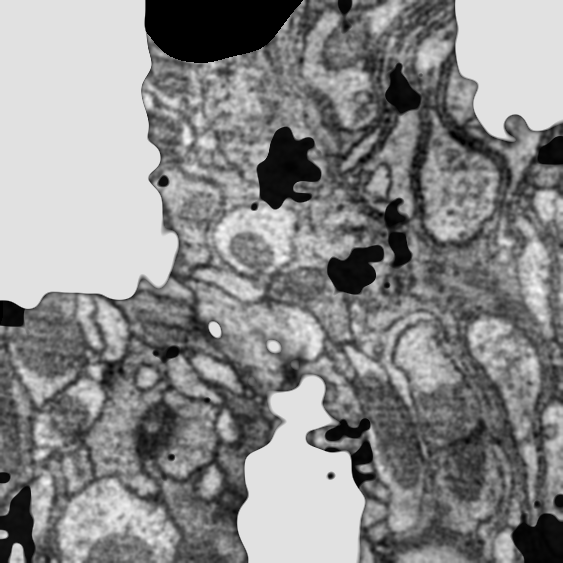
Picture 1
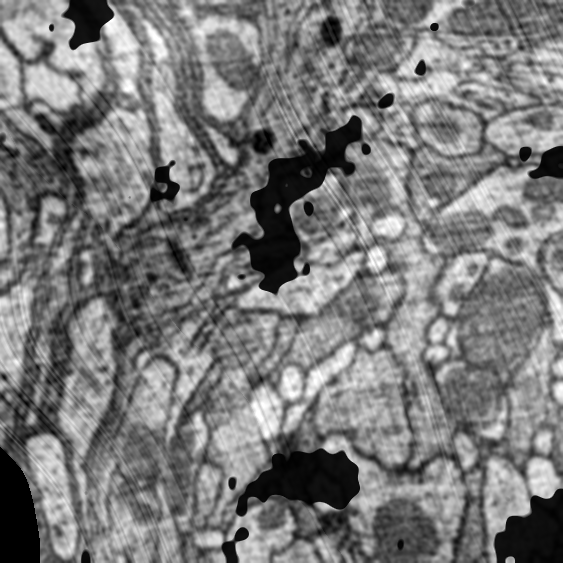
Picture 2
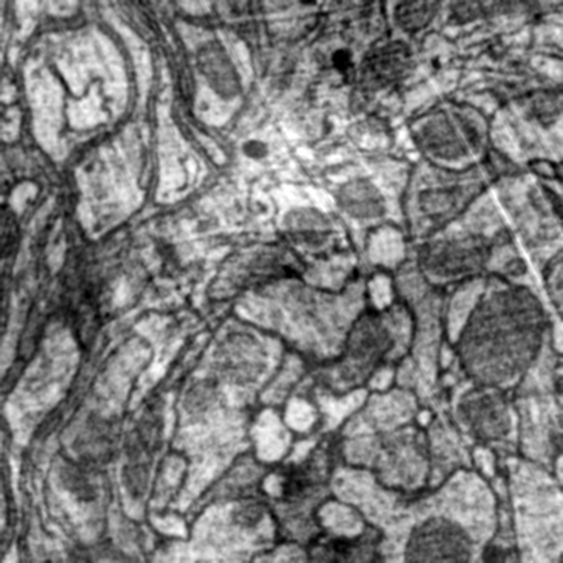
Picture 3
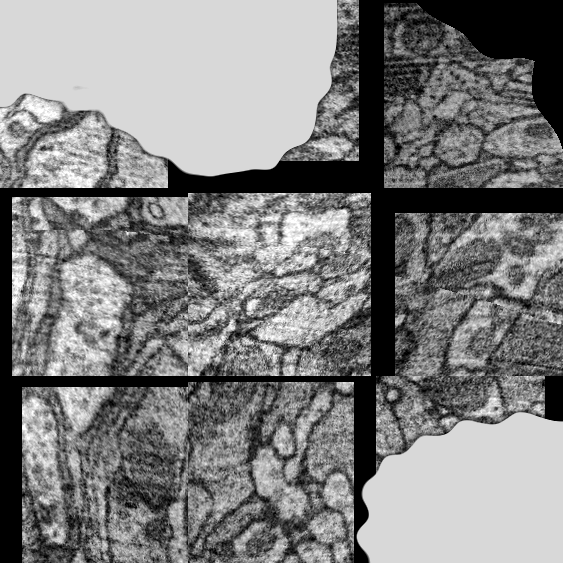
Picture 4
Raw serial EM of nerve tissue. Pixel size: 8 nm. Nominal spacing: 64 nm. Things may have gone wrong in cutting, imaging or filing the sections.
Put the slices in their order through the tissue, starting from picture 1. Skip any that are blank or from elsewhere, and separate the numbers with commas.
1, 3, 2, 4

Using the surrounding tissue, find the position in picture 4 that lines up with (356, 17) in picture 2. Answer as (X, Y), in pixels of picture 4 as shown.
(349, 17)

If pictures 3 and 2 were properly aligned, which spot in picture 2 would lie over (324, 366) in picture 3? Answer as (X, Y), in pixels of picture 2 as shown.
(315, 328)

